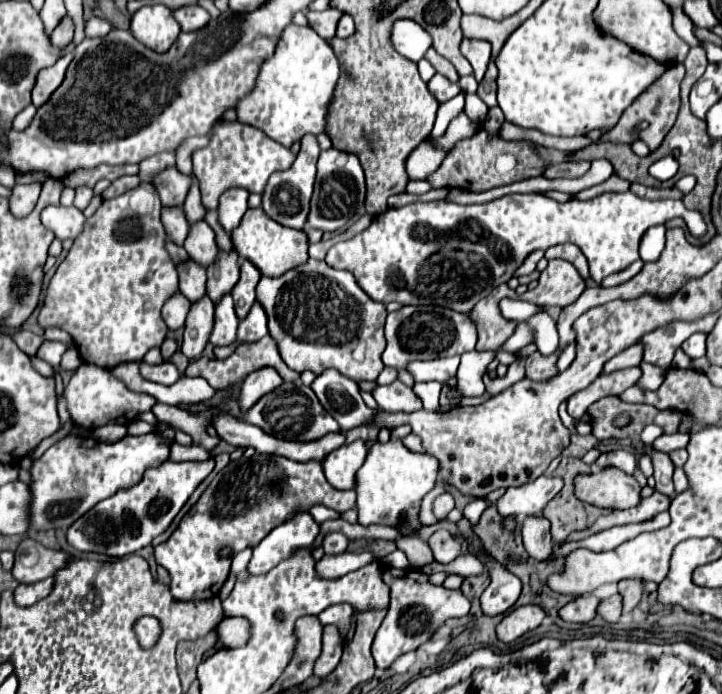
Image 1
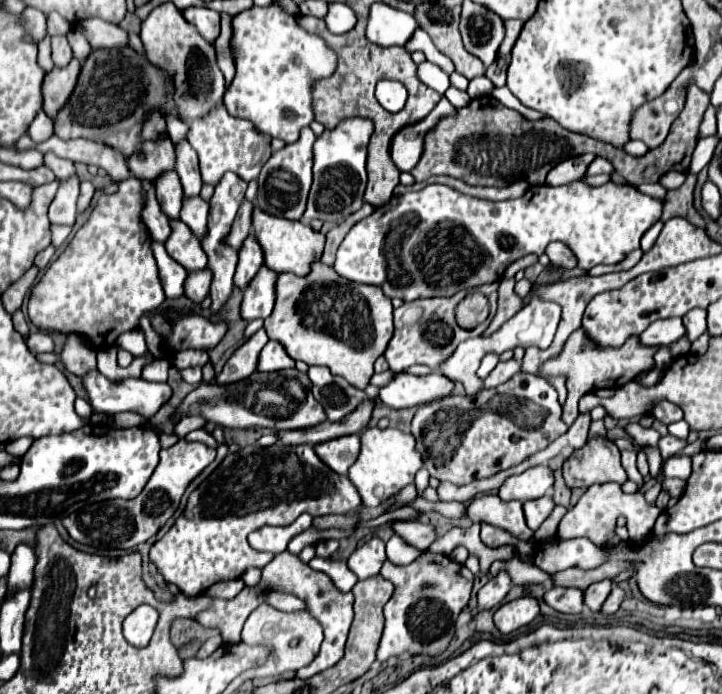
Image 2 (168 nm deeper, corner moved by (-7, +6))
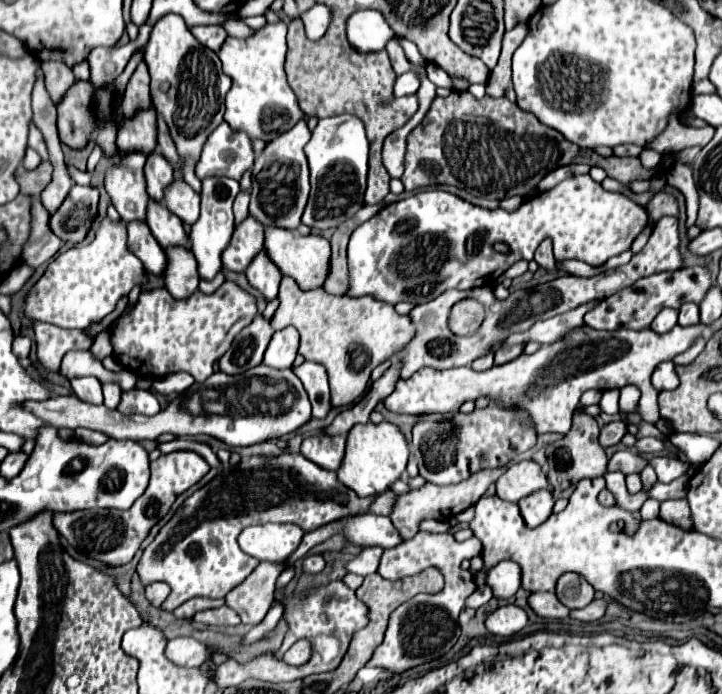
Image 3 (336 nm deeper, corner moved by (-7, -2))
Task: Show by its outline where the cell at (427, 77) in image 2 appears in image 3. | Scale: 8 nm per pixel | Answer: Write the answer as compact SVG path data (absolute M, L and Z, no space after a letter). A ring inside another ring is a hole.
M404 72L398 76L394 84L394 94L408 96L408 94L416 94L418 88L420 88L420 76L416 72Z

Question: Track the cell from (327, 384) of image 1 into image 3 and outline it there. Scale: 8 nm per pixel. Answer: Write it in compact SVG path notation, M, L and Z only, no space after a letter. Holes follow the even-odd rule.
M304 362L298 368L292 368L294 374L302 380L308 396L310 396L310 404L312 404L312 416L318 420L324 420L330 410L330 386L328 386L328 374L326 370L316 364L316 362Z

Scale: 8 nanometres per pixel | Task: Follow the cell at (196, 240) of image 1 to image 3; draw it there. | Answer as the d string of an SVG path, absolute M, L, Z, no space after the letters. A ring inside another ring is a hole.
M174 180L170 188L166 188L164 204L172 214L176 214L188 226L192 226L194 220L198 220L200 216L200 194L196 194L182 180Z

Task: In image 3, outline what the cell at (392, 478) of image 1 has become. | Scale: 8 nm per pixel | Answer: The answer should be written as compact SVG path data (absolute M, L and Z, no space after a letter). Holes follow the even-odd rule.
M390 422L358 424L348 434L344 462L336 474L338 474L338 480L350 490L354 490L358 496L362 498L378 496L390 490L390 486L404 476L408 458L410 458L408 442L394 424Z

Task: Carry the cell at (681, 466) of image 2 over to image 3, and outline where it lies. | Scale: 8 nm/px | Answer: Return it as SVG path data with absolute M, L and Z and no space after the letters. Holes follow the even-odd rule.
M658 456L658 458L652 458L650 464L654 466L660 482L672 482L672 480L688 474L688 470L690 470L690 464L682 462L676 456Z

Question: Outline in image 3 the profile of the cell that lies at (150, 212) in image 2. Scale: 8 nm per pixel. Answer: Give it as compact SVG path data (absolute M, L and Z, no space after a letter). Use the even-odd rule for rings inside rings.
M144 154L120 156L118 166L110 166L106 170L106 190L120 218L126 222L146 222L150 196L146 192L144 162Z

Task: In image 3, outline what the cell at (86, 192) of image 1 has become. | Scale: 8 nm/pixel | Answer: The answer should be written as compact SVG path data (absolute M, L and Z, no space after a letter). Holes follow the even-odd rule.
M74 186L58 212L52 214L50 228L64 242L82 242L96 218L96 208L98 190L92 186Z

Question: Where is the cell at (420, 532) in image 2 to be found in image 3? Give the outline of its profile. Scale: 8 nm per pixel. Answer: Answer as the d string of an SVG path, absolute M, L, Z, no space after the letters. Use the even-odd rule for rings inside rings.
M358 514L344 518L344 522L346 522L344 536L354 544L382 546L382 548L394 548L402 544L402 536L394 528L390 518L374 514Z

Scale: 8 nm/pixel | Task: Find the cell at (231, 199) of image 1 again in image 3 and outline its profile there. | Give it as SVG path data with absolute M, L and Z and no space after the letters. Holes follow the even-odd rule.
M214 176L202 180L202 210L198 222L190 230L190 244L192 254L198 260L198 272L204 280L214 280L222 270L222 252L228 248L232 234L234 234L234 214L232 214L232 202L240 192L238 180L230 180L226 176Z

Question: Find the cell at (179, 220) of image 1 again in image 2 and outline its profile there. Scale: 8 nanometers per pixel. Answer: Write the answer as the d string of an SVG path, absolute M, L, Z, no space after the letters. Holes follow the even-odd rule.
M166 170L154 182L156 182L156 196L162 206L162 212L166 212L168 218L178 218L182 208L182 196L184 196L178 174L174 170Z

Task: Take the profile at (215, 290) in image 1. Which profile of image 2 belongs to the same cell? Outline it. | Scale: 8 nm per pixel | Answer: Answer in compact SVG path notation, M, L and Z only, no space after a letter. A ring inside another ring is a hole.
M244 200L240 210L238 210L238 214L236 214L232 232L226 238L226 242L232 248L236 248L236 250L242 246L242 240L250 234L250 228L252 228L252 210L254 210L254 204L250 200Z

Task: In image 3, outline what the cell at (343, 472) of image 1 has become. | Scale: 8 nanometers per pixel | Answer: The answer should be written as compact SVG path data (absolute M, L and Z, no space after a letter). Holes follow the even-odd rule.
M316 434L302 442L302 454L326 470L338 470L346 452L346 436Z

